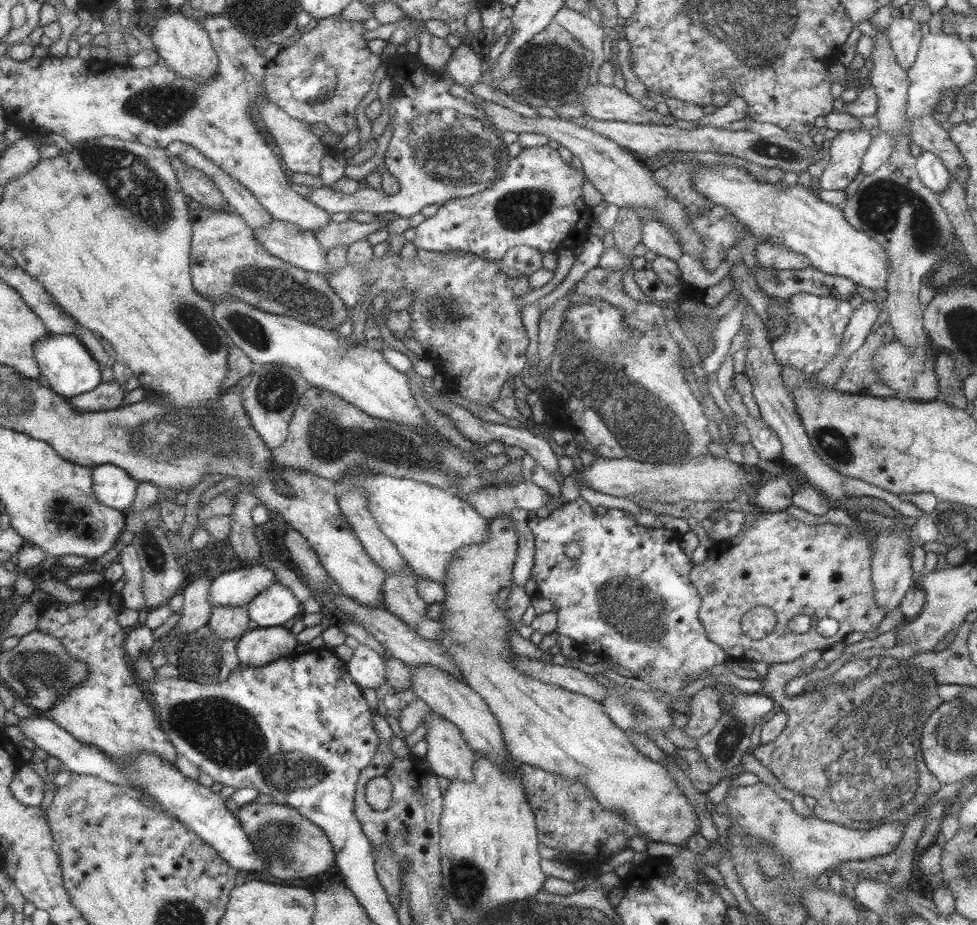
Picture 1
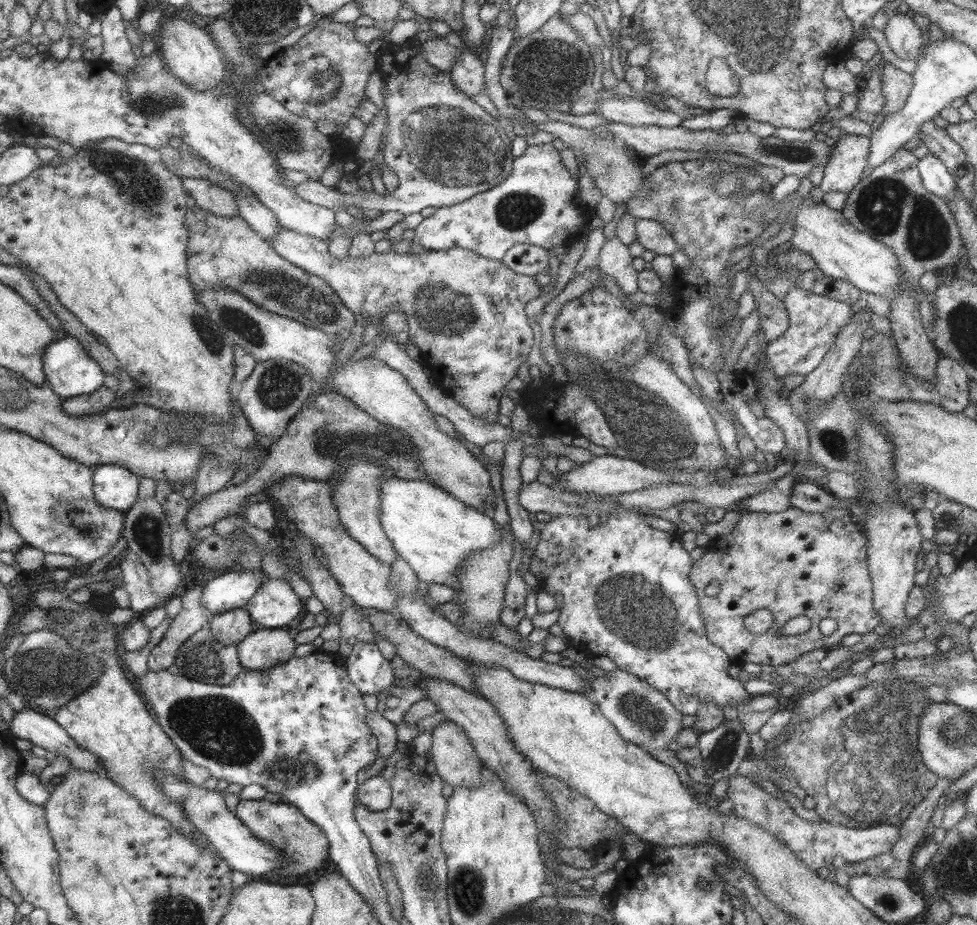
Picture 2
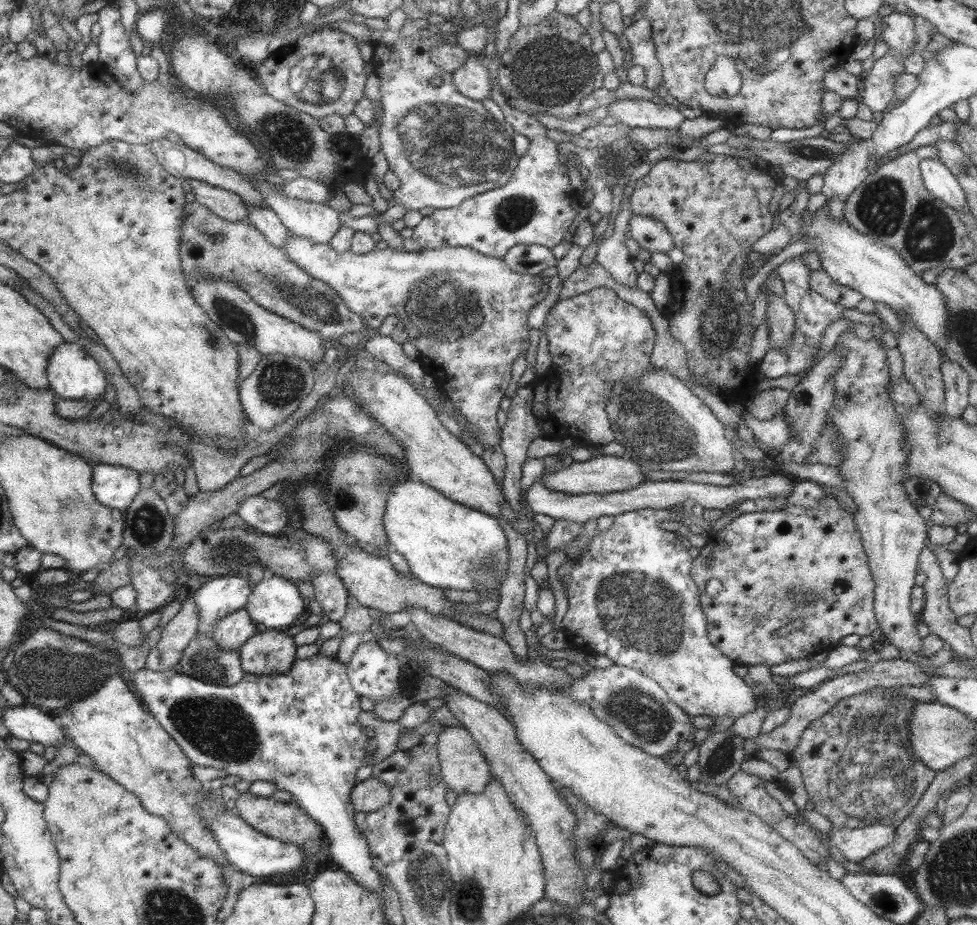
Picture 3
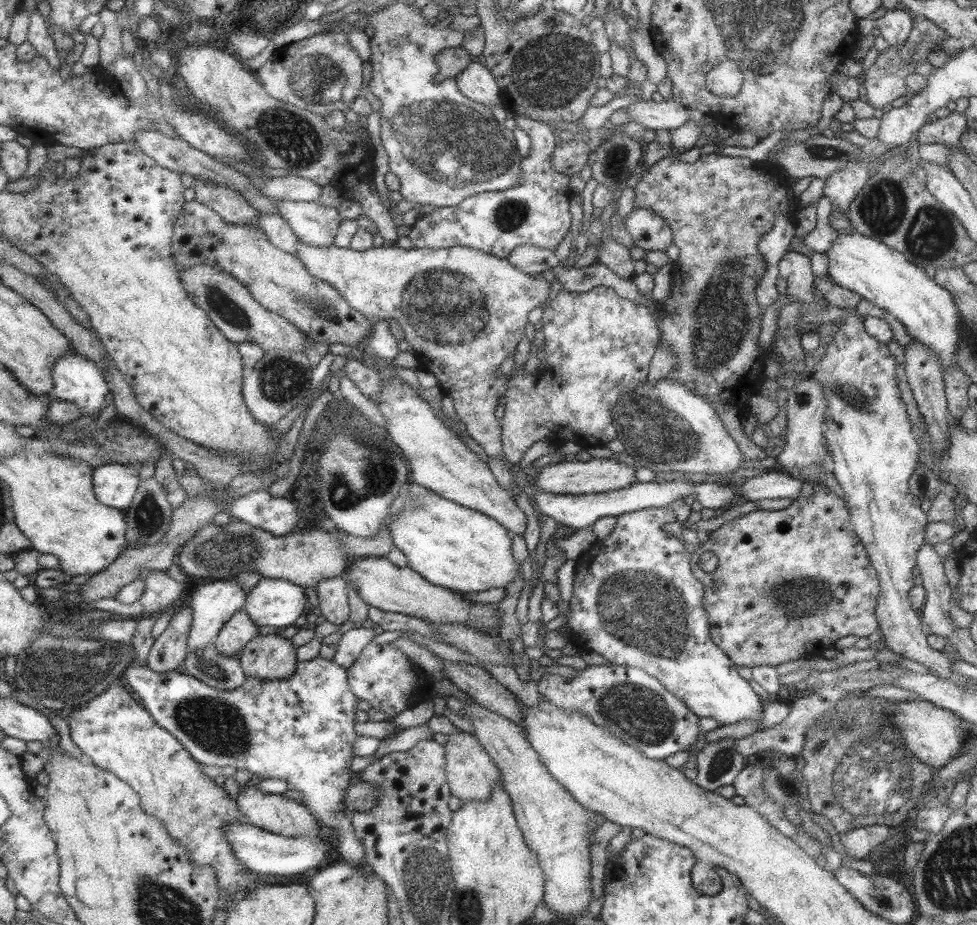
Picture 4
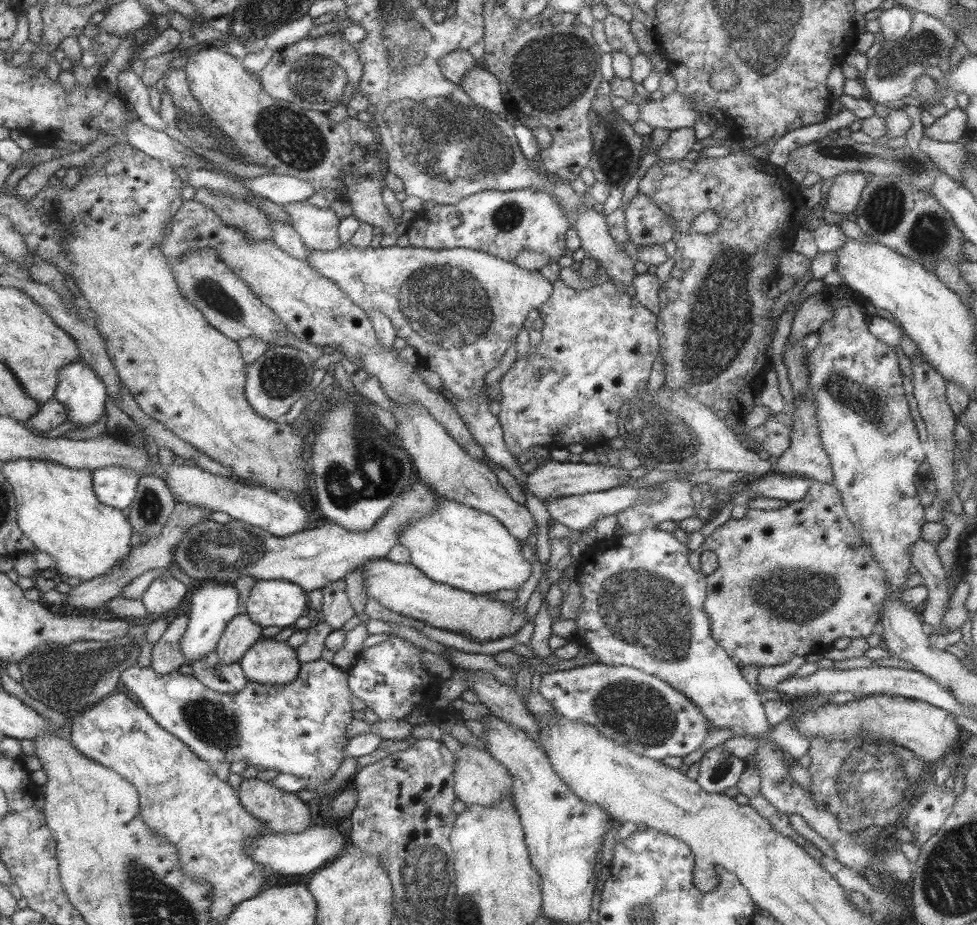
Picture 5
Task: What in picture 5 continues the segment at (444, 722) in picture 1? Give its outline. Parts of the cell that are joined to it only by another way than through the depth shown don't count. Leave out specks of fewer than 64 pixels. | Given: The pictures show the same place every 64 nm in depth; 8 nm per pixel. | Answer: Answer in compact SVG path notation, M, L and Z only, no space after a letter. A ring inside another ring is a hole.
M459 743L459 749L454 754L454 786L458 799L466 806L491 806L498 804L503 797L513 798L513 778L509 771L492 755L478 747Z

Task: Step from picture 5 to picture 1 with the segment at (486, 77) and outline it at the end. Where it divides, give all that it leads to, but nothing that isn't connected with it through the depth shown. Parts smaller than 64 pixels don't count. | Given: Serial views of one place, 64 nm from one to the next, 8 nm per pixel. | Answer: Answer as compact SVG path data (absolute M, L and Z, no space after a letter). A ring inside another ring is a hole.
M453 42L453 49L454 52L444 70L453 83L468 90L469 86L479 82L483 63L464 42Z

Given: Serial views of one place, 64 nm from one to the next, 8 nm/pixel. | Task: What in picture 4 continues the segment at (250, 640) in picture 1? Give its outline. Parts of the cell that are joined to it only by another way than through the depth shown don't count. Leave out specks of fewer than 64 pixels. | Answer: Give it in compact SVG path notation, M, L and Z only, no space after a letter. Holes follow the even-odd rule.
M279 632L259 635L237 657L245 677L263 682L291 678L296 669L293 643L281 637Z

